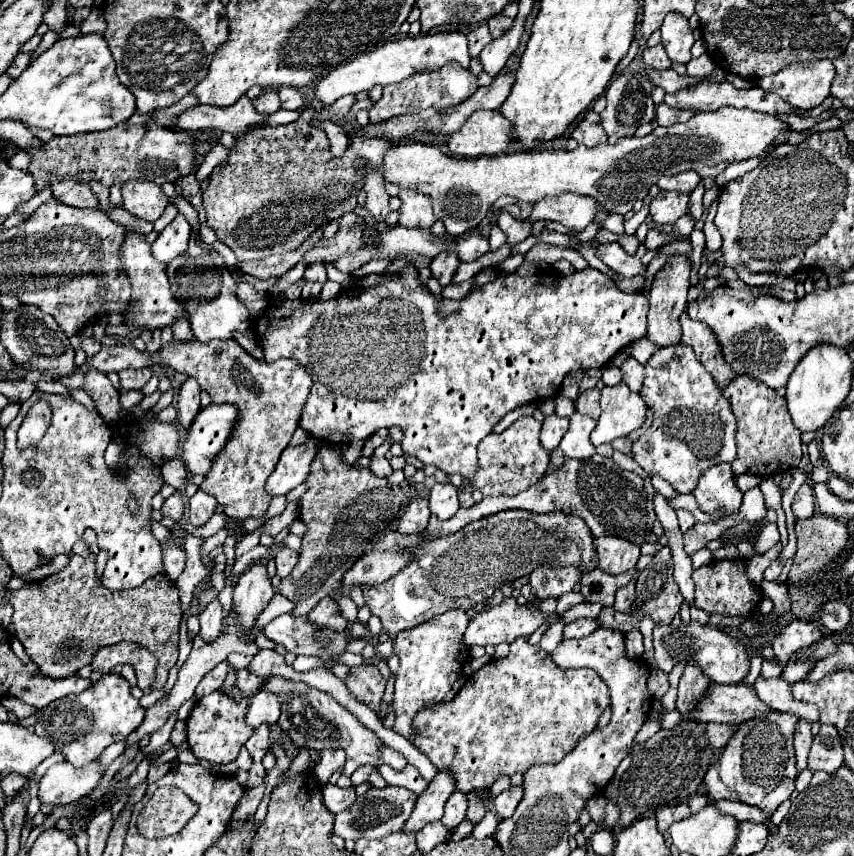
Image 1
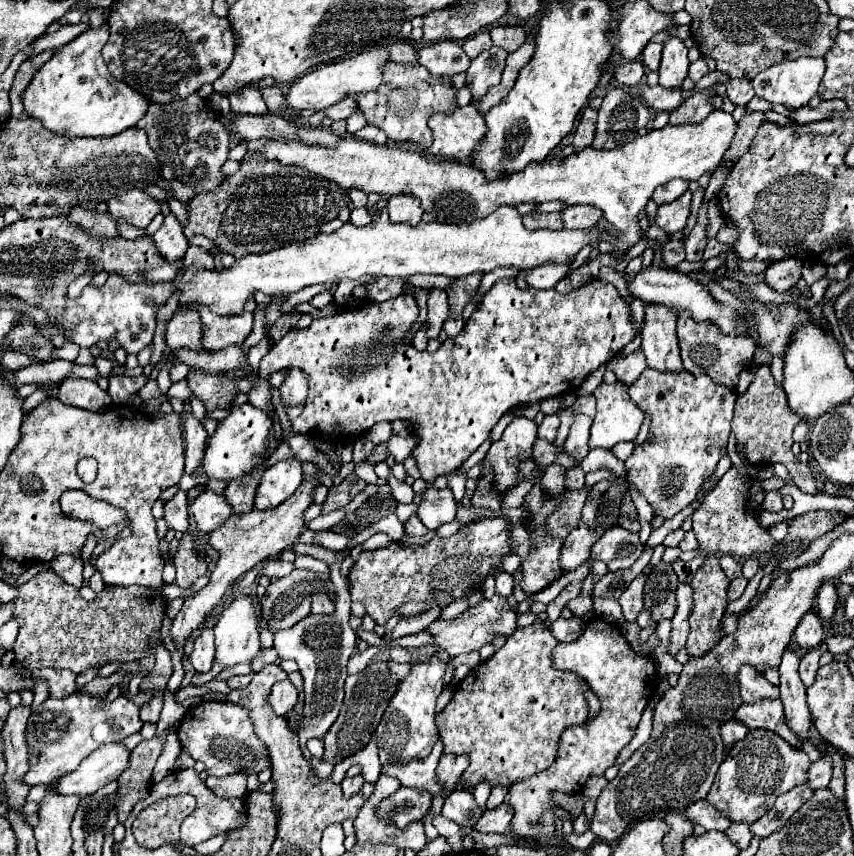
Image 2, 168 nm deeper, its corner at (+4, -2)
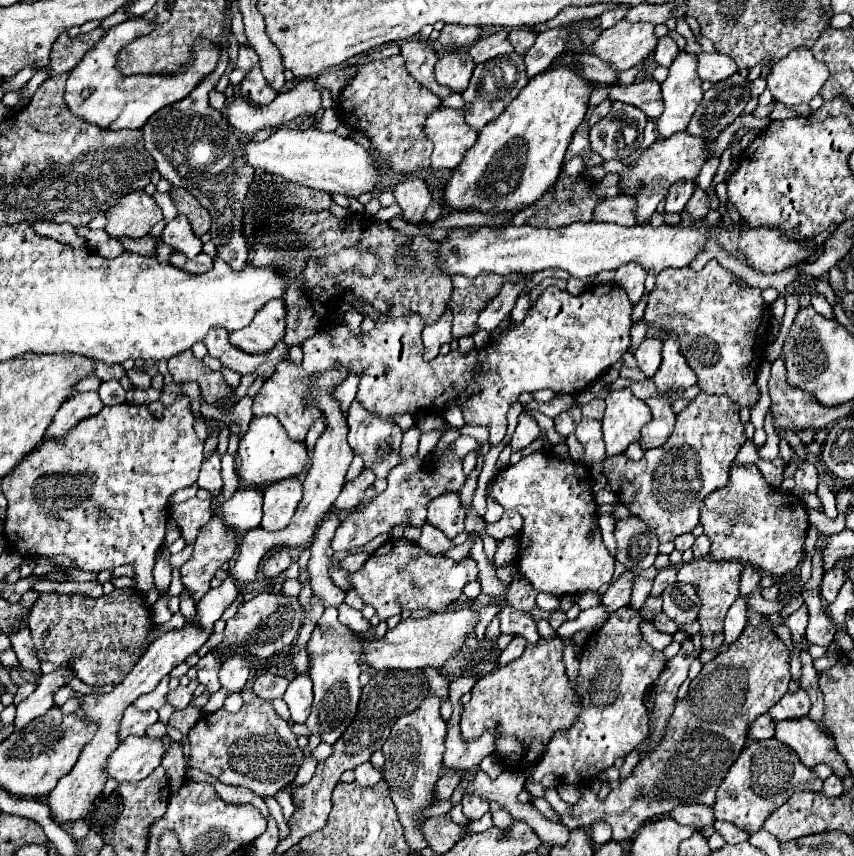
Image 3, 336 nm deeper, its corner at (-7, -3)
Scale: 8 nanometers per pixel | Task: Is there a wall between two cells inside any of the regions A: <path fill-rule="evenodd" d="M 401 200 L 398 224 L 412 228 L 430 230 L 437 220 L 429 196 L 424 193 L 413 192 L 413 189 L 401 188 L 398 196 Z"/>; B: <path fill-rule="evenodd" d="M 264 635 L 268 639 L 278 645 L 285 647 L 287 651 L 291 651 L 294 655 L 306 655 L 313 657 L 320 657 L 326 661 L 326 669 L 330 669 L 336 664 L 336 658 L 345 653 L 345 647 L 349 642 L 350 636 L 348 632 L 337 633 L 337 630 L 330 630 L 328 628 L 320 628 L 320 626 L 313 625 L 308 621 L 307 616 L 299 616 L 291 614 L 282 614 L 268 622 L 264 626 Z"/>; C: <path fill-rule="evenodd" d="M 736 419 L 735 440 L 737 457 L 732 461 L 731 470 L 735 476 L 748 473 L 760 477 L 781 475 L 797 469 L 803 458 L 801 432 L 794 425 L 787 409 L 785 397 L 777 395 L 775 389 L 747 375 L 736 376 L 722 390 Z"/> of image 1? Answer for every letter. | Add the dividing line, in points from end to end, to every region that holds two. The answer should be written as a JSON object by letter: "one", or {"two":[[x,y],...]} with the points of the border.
{"A":"one","B":"one","C":"one"}

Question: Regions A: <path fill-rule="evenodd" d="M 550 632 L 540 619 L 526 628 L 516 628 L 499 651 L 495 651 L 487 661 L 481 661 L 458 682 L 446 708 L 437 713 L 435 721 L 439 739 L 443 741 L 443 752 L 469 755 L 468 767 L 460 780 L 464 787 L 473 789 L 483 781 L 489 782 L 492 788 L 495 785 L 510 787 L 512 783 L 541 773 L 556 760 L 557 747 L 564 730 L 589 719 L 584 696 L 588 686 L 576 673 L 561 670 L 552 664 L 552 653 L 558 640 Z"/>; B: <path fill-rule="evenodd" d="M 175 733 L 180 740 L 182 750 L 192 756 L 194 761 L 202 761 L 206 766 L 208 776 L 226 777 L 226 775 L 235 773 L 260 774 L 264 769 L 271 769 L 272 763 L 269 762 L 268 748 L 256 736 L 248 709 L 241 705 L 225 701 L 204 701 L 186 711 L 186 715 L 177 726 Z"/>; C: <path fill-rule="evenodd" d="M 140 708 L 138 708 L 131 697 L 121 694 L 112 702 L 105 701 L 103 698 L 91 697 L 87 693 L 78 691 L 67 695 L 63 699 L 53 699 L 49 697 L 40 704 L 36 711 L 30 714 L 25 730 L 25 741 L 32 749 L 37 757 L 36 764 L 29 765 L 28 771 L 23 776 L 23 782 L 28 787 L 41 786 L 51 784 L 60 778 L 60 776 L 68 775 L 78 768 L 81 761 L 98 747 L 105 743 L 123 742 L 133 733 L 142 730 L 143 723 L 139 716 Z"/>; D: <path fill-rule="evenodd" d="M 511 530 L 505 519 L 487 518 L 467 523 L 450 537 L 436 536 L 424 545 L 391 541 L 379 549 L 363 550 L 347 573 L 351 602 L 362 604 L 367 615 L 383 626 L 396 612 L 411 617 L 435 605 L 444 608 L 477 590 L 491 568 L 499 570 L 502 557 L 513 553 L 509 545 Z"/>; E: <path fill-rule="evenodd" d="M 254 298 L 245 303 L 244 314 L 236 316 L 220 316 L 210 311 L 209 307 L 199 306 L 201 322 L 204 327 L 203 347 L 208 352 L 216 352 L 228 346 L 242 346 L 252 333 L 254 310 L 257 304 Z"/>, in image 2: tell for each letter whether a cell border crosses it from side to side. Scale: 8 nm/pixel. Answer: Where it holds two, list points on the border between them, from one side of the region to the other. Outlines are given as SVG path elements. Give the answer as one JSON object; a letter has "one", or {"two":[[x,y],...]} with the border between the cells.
{"A":"one","B":"one","C":"one","D":"one","E":"one"}

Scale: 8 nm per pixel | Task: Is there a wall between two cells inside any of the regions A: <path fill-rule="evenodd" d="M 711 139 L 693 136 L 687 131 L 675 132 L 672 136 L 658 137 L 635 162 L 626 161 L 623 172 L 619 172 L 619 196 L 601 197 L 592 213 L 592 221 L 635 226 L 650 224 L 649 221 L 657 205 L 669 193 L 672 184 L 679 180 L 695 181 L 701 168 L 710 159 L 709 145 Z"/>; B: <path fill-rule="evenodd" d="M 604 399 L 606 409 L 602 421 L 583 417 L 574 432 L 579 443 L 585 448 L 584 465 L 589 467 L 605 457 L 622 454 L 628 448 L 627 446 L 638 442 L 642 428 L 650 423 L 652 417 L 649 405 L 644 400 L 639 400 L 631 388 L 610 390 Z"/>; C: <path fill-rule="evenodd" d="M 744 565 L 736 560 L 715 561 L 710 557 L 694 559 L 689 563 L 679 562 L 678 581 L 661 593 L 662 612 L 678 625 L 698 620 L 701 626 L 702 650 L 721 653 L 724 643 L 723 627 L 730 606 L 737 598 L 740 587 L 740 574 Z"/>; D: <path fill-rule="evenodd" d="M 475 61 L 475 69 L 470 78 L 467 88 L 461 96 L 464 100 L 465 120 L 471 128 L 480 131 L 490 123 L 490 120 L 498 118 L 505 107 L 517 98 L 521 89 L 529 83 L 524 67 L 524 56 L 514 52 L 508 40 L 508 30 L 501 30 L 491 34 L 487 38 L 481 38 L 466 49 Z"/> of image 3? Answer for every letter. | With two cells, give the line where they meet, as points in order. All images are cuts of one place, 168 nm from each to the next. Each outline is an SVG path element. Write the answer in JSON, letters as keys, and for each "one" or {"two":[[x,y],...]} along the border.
{"A":{"two":[[619,195],[626,195],[634,201],[634,219],[636,224]]},"B":{"two":[[602,421],[601,435],[606,456]]},"C":{"two":[[678,581],[687,582],[695,589],[695,593],[699,598],[698,619]]},"D":{"two":[[513,51],[494,55],[475,65]]}}

